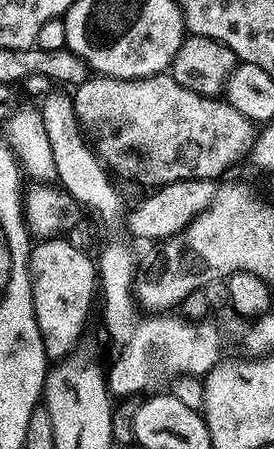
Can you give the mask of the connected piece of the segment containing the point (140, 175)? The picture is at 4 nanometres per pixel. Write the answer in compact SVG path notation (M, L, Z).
M170 73L154 74L148 78L105 78L102 76L88 76L81 85L74 87L73 97L75 100L75 115L79 118L79 125L84 131L95 133L94 145L97 147L97 153L100 159L108 160L112 158L117 162L121 169L125 170L131 177L136 178L139 182L144 182L148 188L158 188L169 185L179 179L200 178L215 180L220 176L226 175L226 170L230 168L234 162L239 162L242 158L246 159L251 153L251 148L255 144L257 137L256 123L250 122L245 116L241 116L241 112L237 112L237 108L233 108L225 100L220 100L215 96L198 94L189 88L181 88L181 84L177 84L177 80L173 80Z

